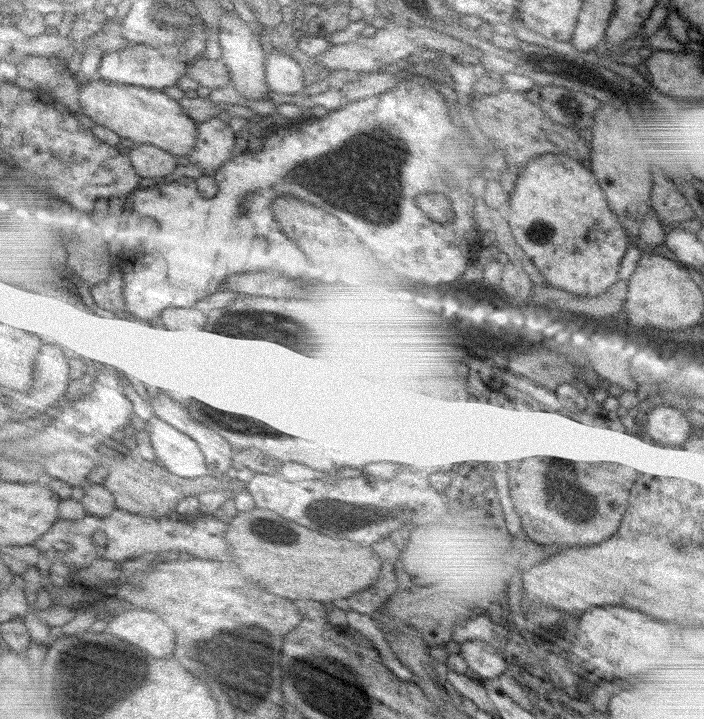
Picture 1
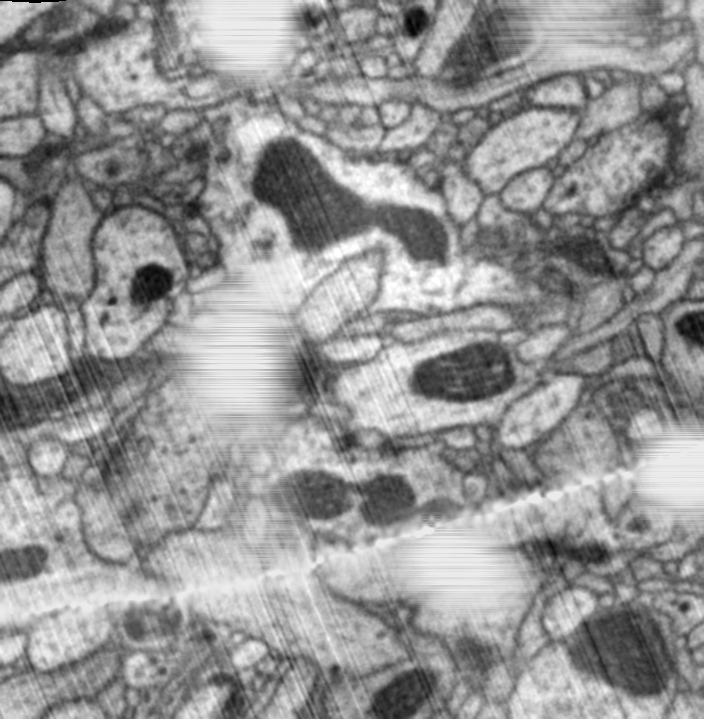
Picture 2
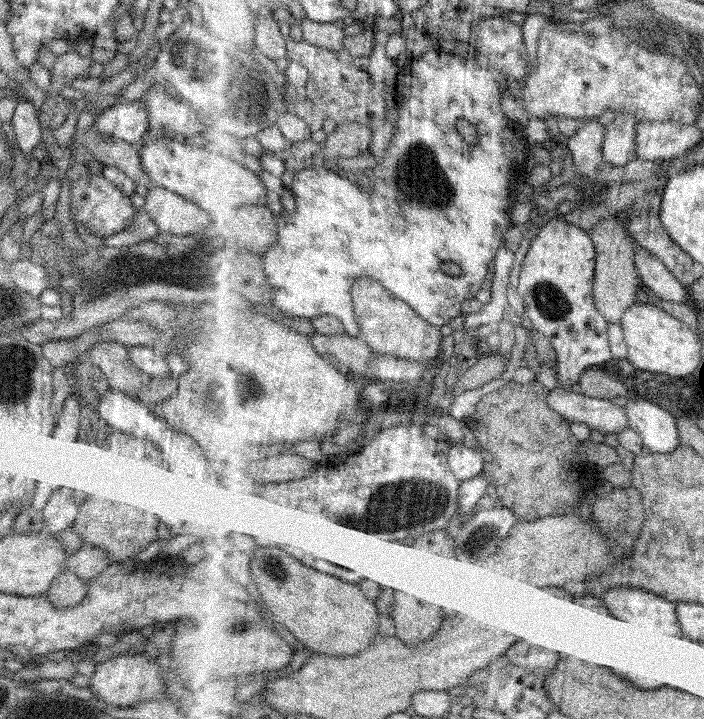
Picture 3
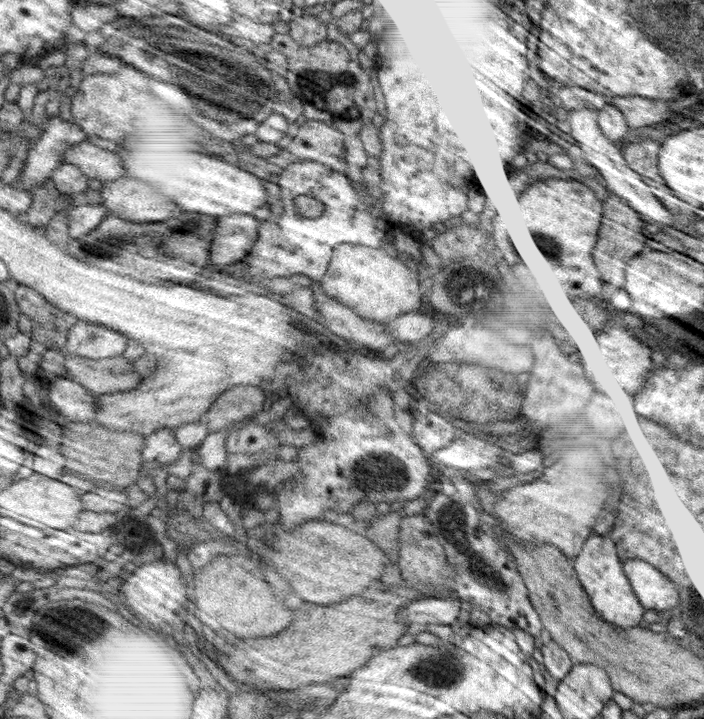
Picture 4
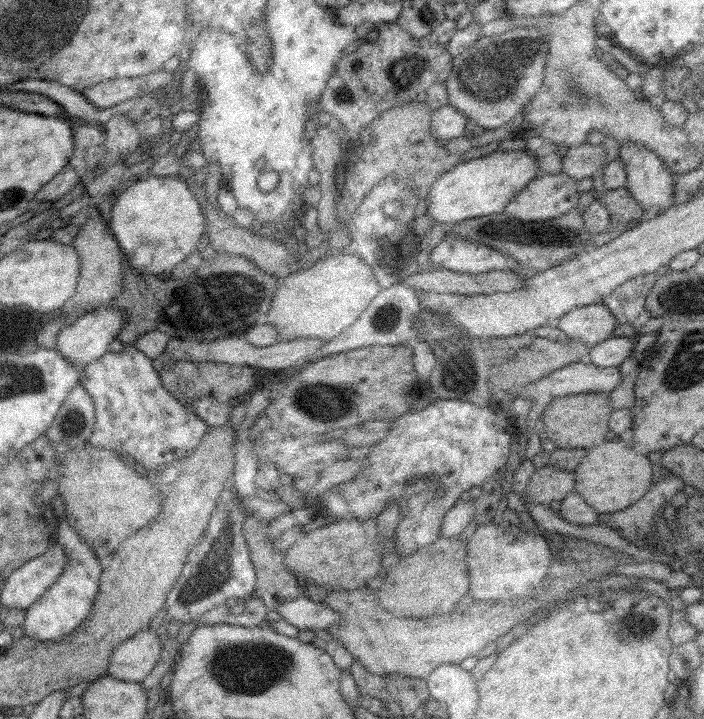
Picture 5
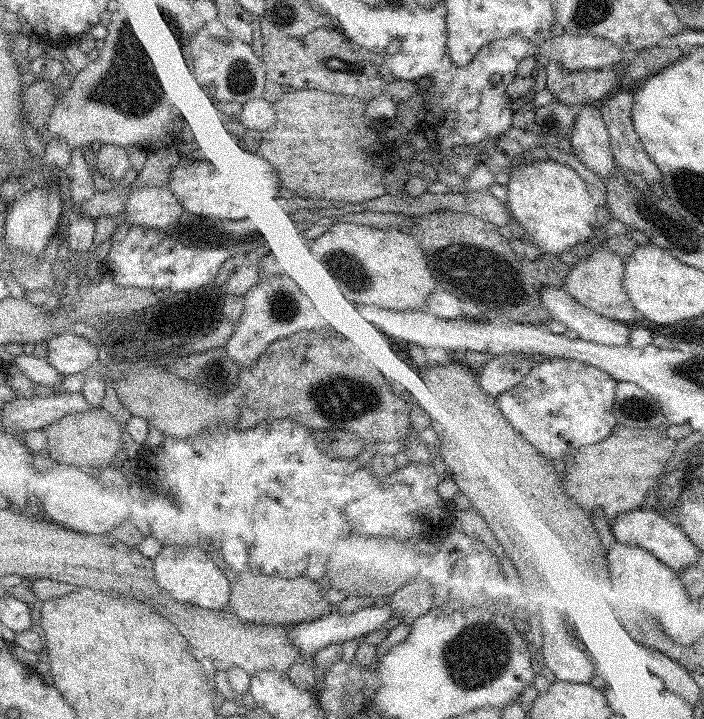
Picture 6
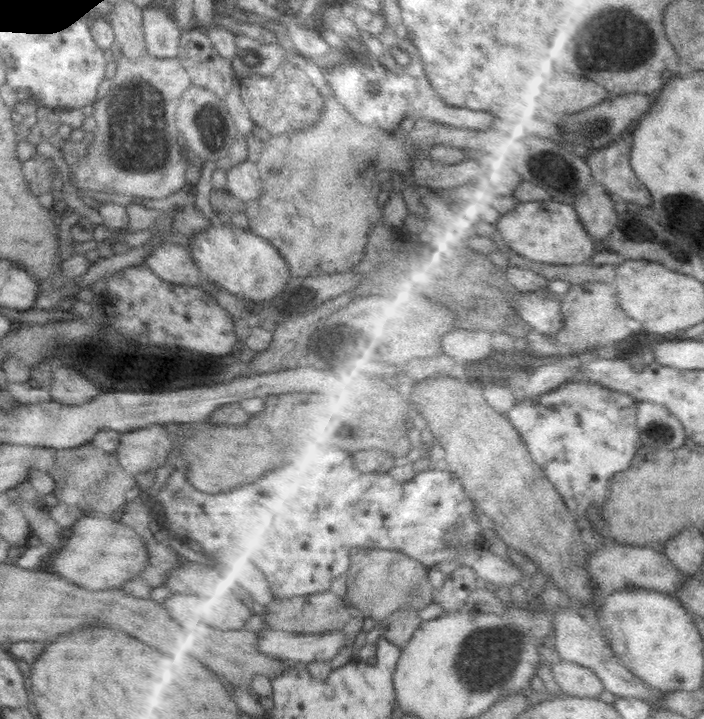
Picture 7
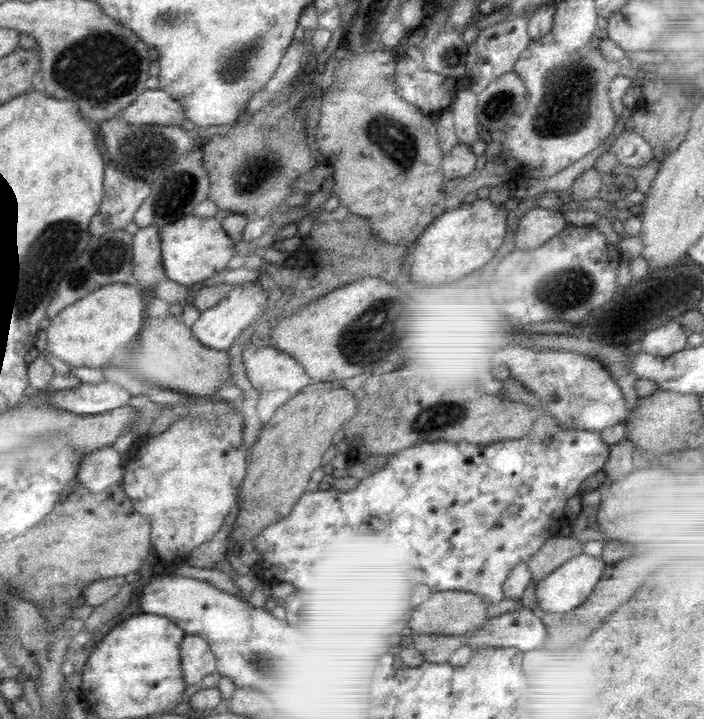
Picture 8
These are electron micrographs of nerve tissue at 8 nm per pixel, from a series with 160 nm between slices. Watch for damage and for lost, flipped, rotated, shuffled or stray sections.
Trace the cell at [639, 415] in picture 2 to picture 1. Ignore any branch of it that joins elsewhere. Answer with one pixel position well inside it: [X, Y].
[74, 468]

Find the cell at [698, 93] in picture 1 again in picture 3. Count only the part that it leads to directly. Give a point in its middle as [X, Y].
[653, 140]

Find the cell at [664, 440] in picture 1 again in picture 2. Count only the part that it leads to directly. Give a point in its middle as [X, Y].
[47, 458]

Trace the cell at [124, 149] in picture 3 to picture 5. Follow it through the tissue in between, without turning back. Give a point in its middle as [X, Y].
[580, 162]

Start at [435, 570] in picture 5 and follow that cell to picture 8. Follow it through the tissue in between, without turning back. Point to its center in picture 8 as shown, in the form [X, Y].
[454, 612]

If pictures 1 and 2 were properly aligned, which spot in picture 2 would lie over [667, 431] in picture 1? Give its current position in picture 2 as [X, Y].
[44, 480]

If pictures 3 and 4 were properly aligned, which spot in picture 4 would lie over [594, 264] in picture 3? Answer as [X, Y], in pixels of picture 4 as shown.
[601, 215]

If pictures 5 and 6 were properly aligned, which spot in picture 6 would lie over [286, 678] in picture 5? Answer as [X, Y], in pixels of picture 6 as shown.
[415, 676]

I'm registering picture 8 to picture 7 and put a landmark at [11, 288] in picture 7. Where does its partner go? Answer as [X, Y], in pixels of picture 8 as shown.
[701, 241]

